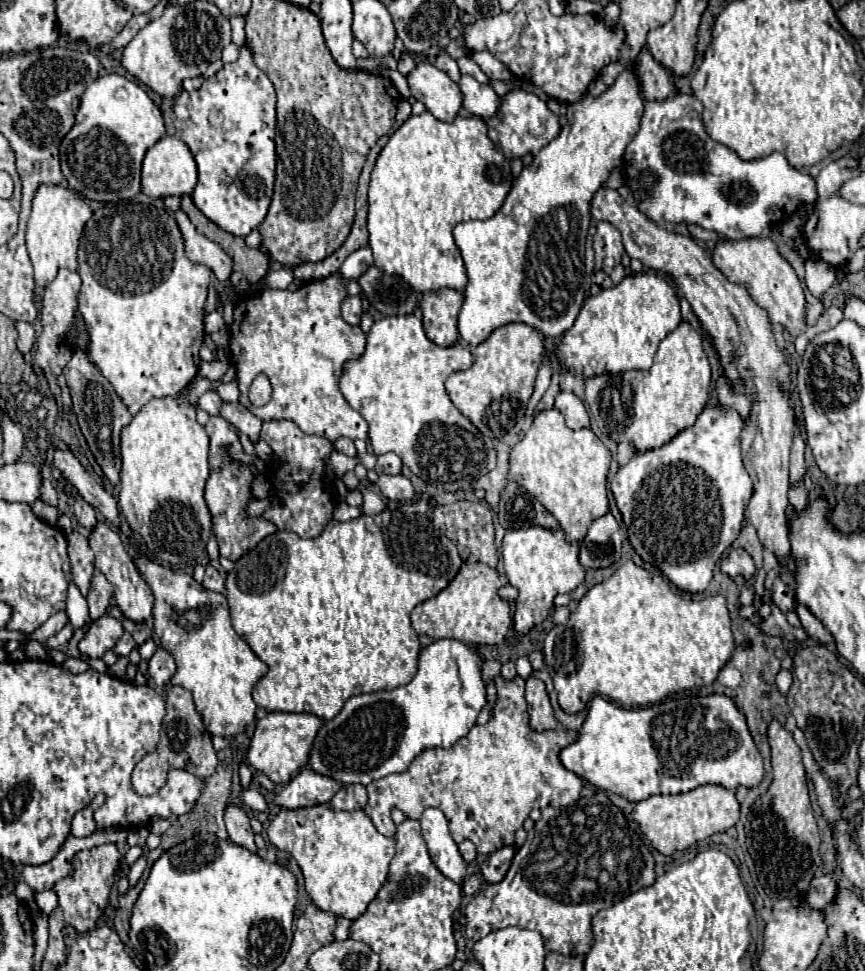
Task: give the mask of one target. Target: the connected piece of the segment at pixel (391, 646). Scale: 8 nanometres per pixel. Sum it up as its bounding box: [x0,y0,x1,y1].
[227,511,461,719]

